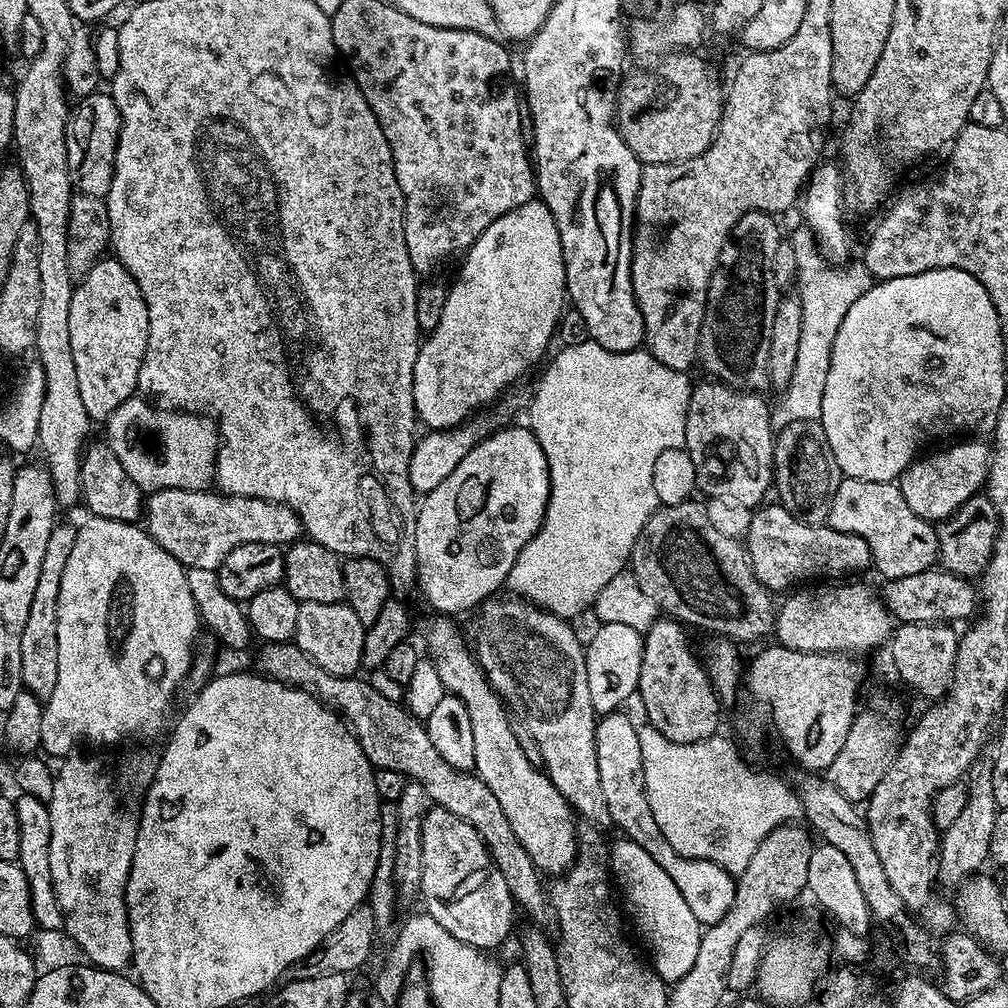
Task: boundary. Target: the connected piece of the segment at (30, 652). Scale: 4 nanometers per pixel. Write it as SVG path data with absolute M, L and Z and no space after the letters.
M57 523L46 541L46 554L42 558L42 574L38 574L38 586L30 605L30 615L22 633L22 682L24 691L34 694L41 702L54 694L58 682L58 590L62 590L62 570L74 550L77 525Z

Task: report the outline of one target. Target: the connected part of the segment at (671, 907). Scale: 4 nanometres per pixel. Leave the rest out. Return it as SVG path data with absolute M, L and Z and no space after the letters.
M627 838L619 839L611 841L608 867L619 891L620 888L624 891L622 904L626 912L628 907L631 927L633 924L640 931L640 936L648 947L651 967L656 969L657 974L666 982L681 980L694 966L702 926L698 918L694 918L690 906L686 906L686 898L682 898L670 874L666 874L666 870L662 870L662 866L658 866L658 862L654 862L654 858L650 858L650 854L638 846L638 842Z

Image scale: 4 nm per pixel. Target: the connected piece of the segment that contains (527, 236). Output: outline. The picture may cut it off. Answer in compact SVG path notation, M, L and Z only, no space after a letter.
M533 198L526 201L522 206L510 210L506 214L498 217L482 235L475 240L466 250L463 257L464 265L460 268L460 273L456 276L452 288L447 289L442 306L442 318L438 322L435 330L427 333L423 337L418 358L414 362L414 406L416 414L421 425L427 426L432 430L447 430L455 428L457 424L463 424L465 420L475 417L476 412L483 404L491 405L500 399L505 392L509 391L540 359L545 359L544 351L548 348L548 343L553 342L557 335L557 325L561 319L561 313L566 308L566 289L564 287L564 259L562 258L562 242L558 234L558 226L554 222L554 214L550 214L544 201L539 198Z

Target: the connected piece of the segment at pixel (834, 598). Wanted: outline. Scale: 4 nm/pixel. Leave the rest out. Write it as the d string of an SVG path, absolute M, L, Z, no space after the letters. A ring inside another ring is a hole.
M820 582L793 591L776 613L775 643L790 650L845 654L887 645L894 631L894 617L877 593L875 596L866 585L856 583L860 582Z

